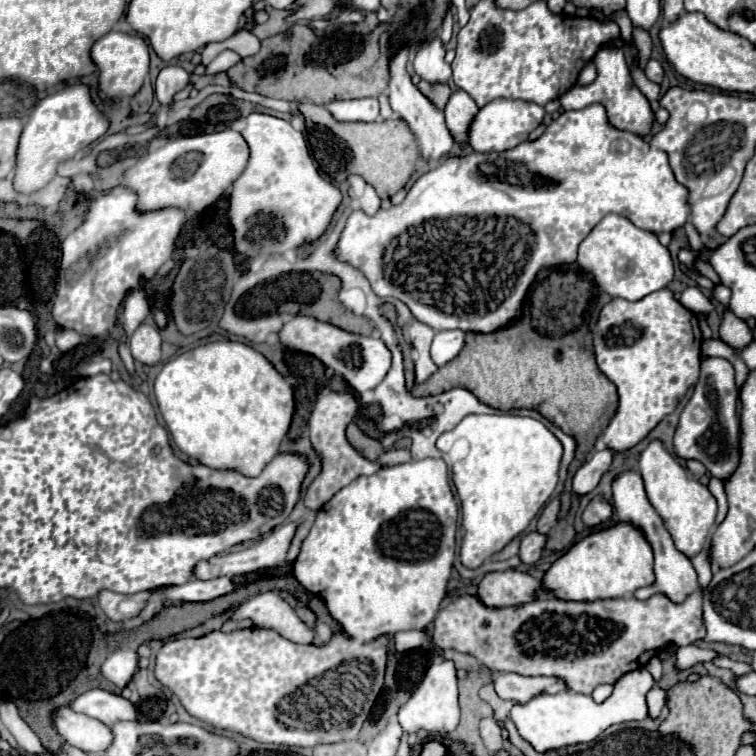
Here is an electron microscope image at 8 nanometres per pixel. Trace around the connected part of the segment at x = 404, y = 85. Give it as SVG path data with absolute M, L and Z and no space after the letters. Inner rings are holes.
M405 44L401 46L401 50L397 50L391 60L389 60L389 72L391 72L391 80L389 80L389 102L391 102L391 108L395 114L399 114L399 118L403 118L409 128L413 130L413 134L417 136L417 142L419 142L419 150L421 150L421 156L431 164L439 164L443 158L449 156L451 148L453 148L453 138L447 130L447 124L445 124L445 116L443 116L443 110L439 110L425 94L421 94L421 90L411 82L411 74L407 72L407 62L409 62L409 56L411 56L411 46Z

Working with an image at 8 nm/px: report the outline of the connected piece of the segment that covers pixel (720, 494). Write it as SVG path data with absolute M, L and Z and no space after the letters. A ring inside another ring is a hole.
M711 476L707 488L709 488L709 492L715 496L715 500L719 504L719 512L717 512L717 524L719 524L727 514L727 496L725 496L725 490L723 490L723 482L719 478Z

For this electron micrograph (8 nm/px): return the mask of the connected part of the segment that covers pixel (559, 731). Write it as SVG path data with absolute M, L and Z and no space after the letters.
M638 668L633 672L627 672L623 678L619 678L613 694L601 702L595 703L591 696L585 694L573 694L573 692L561 692L561 694L541 694L535 696L529 704L521 706L515 704L511 710L511 720L515 722L519 734L541 754L551 750L561 750L573 744L593 742L597 740L609 726L623 724L631 720L645 720L647 718L647 704L645 694L655 686L653 678L647 668Z

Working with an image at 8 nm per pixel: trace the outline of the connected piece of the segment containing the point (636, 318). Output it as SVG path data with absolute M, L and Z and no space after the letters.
M669 288L637 302L615 298L603 306L593 328L593 352L599 370L617 386L619 408L603 432L603 442L615 452L643 440L655 424L671 414L689 386L697 382L701 364L701 330L697 314L689 312Z

